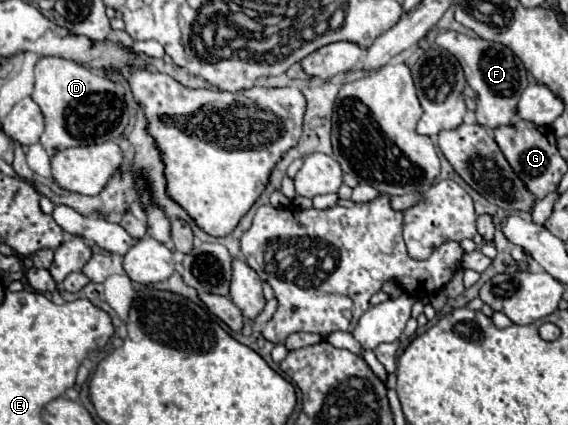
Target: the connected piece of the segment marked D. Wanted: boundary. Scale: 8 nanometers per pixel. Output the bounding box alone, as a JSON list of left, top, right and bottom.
[32,56,128,156]

